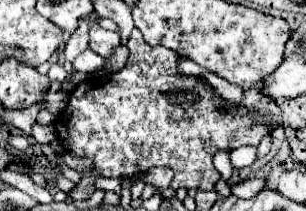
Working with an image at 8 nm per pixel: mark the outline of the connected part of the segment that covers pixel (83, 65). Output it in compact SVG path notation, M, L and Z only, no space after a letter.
M86 49L86 51L82 51L80 55L78 55L78 59L72 63L72 67L74 67L74 71L78 71L78 73L92 73L92 71L96 71L98 67L102 67L106 61L98 55L98 53L94 53L92 49Z

